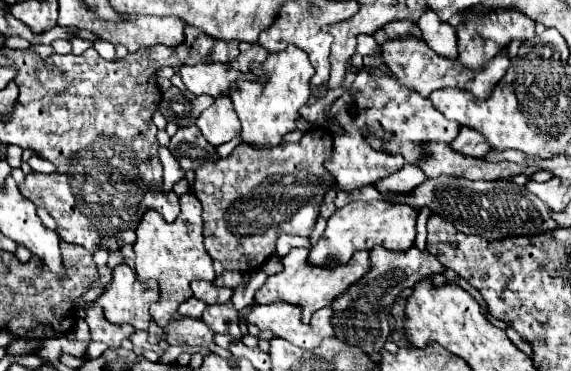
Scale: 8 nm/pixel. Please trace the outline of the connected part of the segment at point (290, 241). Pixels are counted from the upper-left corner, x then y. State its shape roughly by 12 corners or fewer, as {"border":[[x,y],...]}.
{"border":[[282,233],[276,243],[276,255],[284,257],[294,247],[312,249],[308,237]]}

